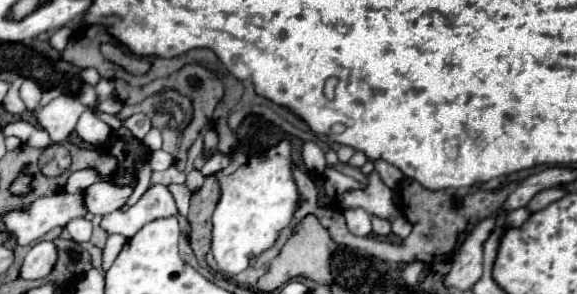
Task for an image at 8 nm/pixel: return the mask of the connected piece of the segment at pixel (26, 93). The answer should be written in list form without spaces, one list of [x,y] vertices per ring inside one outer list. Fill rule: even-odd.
[[[28,78],[28,80],[22,82],[22,86],[20,86],[20,98],[22,98],[22,102],[26,104],[28,110],[34,110],[38,106],[40,94],[42,94],[42,90],[38,88],[38,84],[34,80]]]

